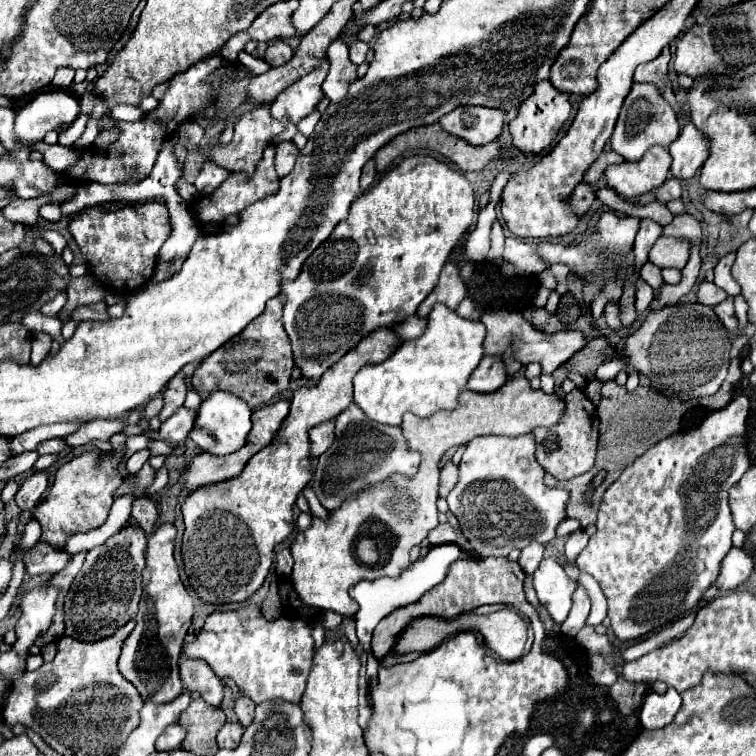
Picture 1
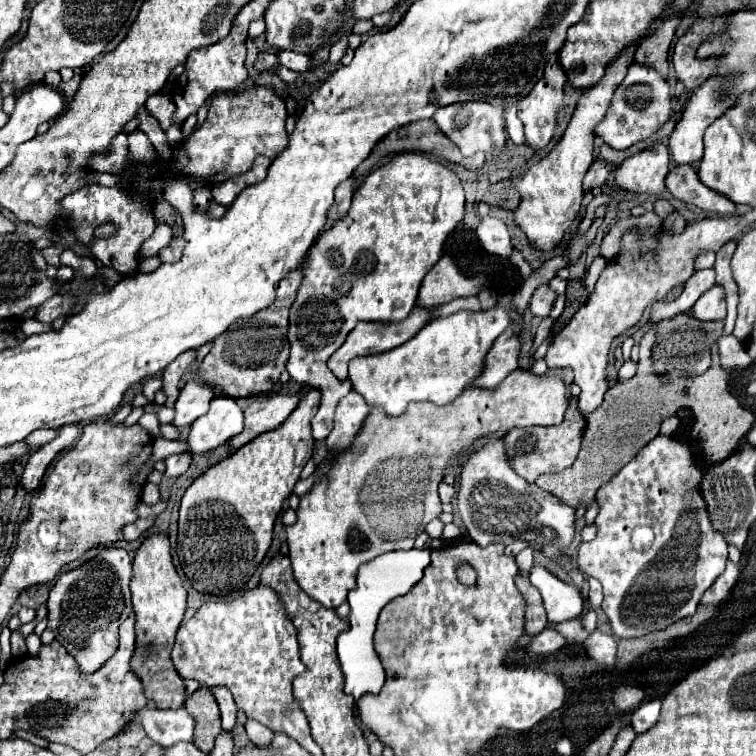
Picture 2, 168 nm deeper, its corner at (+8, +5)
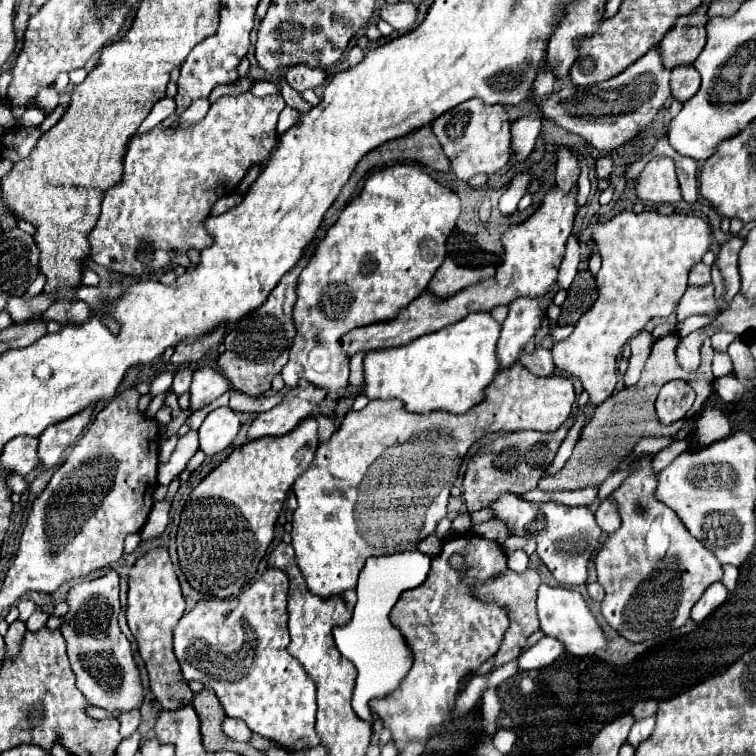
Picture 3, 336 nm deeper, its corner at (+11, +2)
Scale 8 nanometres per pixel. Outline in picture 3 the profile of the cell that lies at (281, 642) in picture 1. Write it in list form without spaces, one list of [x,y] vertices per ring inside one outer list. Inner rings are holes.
[[[267,569],[261,579],[258,579],[252,585],[248,586],[247,591],[243,591],[241,595],[237,597],[225,598],[225,599],[215,599],[215,597],[210,597],[207,599],[203,598],[193,611],[189,611],[175,627],[173,631],[173,651],[175,651],[175,657],[179,661],[179,667],[181,667],[181,673],[187,681],[195,679],[199,683],[203,683],[207,689],[213,689],[219,703],[223,705],[225,713],[229,717],[237,717],[237,719],[243,719],[247,723],[247,727],[253,731],[253,733],[259,733],[263,735],[265,739],[271,739],[275,743],[279,743],[281,747],[289,749],[289,751],[303,751],[303,749],[311,749],[315,745],[319,745],[319,739],[317,739],[317,733],[313,729],[315,725],[315,683],[307,677],[307,673],[303,671],[303,667],[289,655],[287,651],[287,645],[289,645],[289,631],[287,631],[287,621],[289,621],[289,613],[287,613],[287,589],[289,589],[289,583],[287,583],[287,575],[277,571],[277,569]]]

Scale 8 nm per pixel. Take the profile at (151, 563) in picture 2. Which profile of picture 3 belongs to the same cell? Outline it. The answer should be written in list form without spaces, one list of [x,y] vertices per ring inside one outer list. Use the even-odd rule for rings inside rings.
[[[155,547],[135,561],[129,571],[129,599],[127,599],[127,623],[139,645],[139,655],[145,661],[149,687],[163,709],[181,709],[191,703],[193,691],[177,667],[173,655],[173,627],[185,613],[185,599],[181,595],[179,579],[173,571],[167,549]]]

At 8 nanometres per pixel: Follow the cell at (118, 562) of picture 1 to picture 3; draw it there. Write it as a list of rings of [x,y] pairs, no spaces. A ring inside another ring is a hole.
[[[107,571],[103,577],[75,585],[65,603],[69,611],[63,615],[59,627],[65,643],[69,665],[77,677],[79,691],[95,707],[107,711],[131,711],[143,701],[143,687],[139,669],[133,661],[131,643],[119,629],[119,575]]]

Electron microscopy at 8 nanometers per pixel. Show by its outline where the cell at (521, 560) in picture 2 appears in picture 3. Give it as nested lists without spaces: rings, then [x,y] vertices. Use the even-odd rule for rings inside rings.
[[[515,551],[511,555],[507,555],[507,563],[511,571],[525,571],[527,563],[529,563],[529,555],[525,551]]]

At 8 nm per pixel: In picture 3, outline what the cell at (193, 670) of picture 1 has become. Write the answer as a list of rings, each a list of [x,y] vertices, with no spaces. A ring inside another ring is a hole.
[[[225,717],[223,719],[223,731],[233,741],[249,741],[251,739],[251,731],[249,731],[249,727],[245,727],[245,723],[241,723],[241,719]]]

